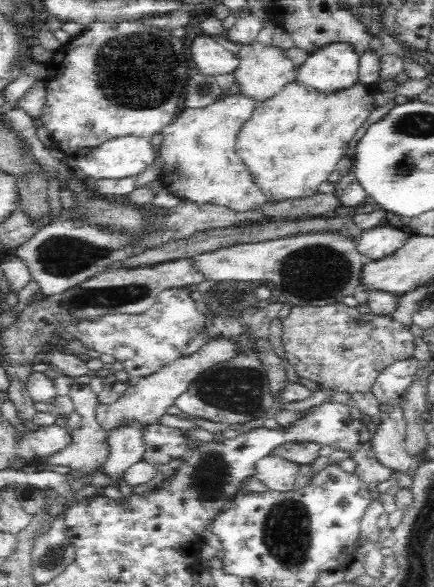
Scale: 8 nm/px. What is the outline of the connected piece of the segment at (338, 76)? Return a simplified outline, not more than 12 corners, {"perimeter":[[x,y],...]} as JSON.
{"perimeter":[[347,41],[311,52],[296,80],[320,92],[354,85],[359,53]]}

